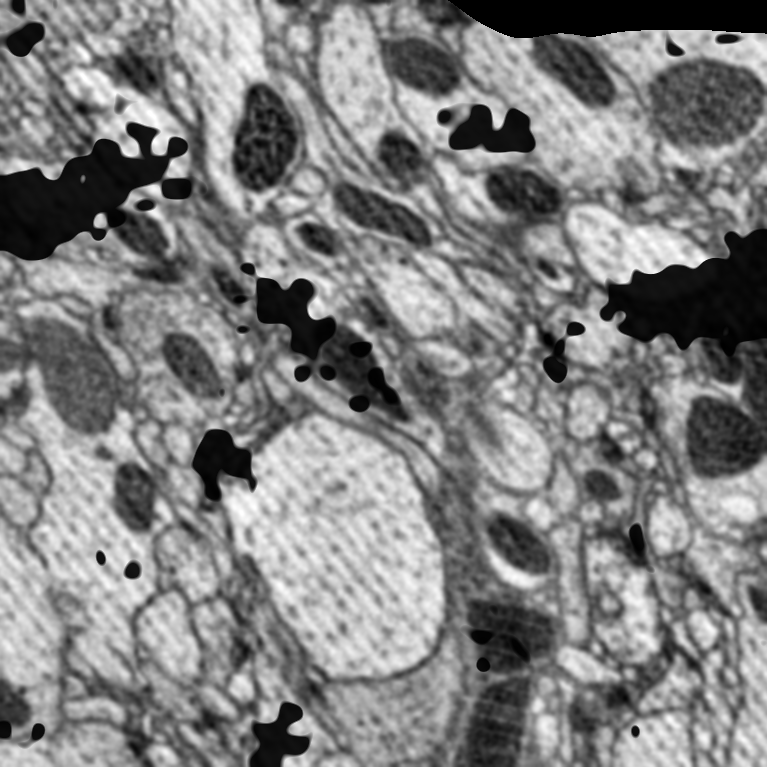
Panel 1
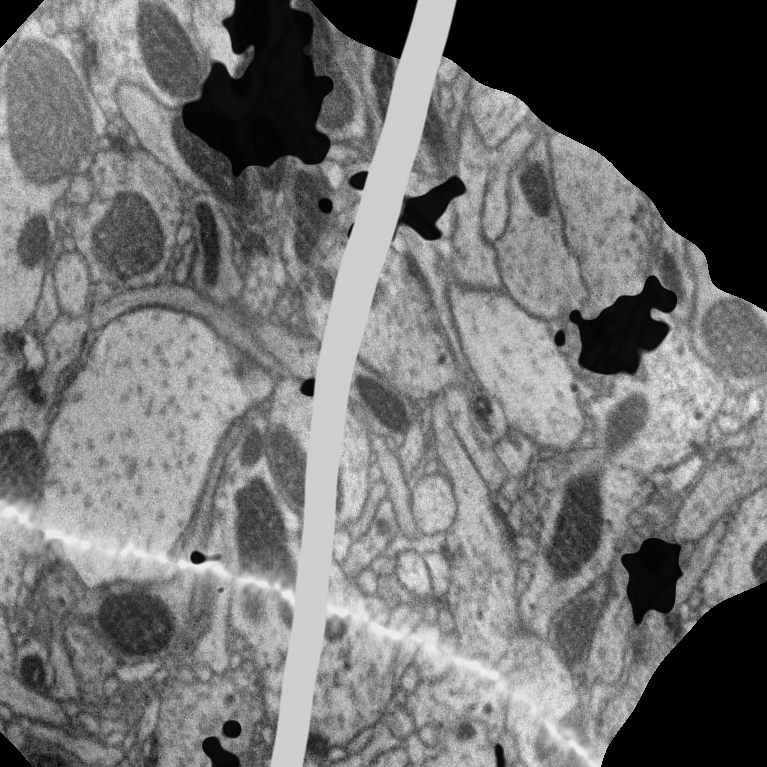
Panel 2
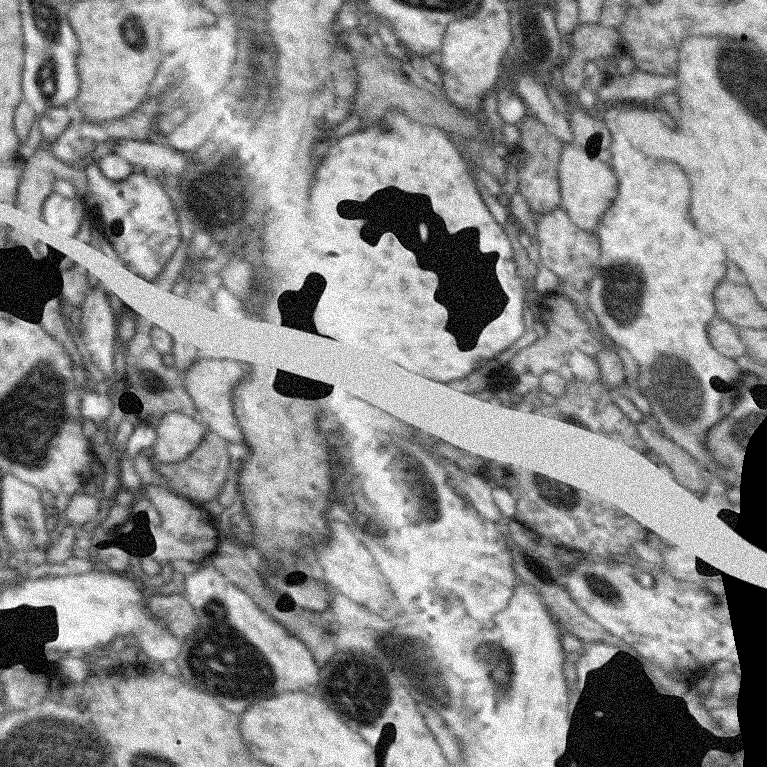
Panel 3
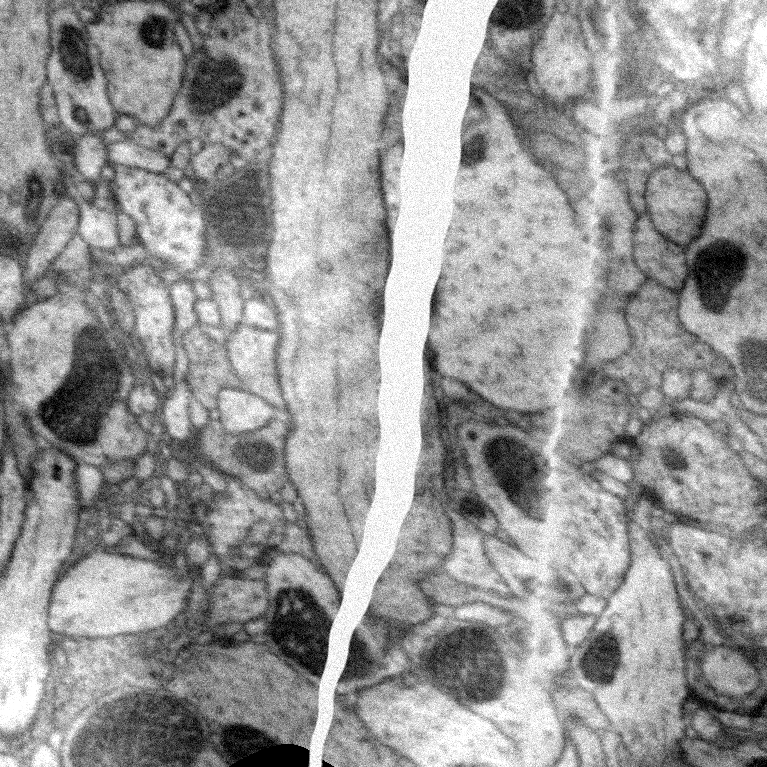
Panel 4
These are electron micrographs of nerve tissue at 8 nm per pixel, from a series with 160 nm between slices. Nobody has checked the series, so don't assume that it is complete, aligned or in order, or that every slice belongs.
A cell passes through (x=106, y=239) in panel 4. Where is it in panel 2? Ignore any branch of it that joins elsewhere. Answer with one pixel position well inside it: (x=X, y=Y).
(x=387, y=765)

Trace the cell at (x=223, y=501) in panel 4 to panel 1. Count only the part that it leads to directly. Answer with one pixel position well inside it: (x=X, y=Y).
(x=590, y=334)

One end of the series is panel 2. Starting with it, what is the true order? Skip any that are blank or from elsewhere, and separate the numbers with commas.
2, 1, 3, 4

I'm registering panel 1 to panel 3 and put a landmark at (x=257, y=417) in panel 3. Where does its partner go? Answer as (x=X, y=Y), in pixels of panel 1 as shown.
(x=495, y=441)

